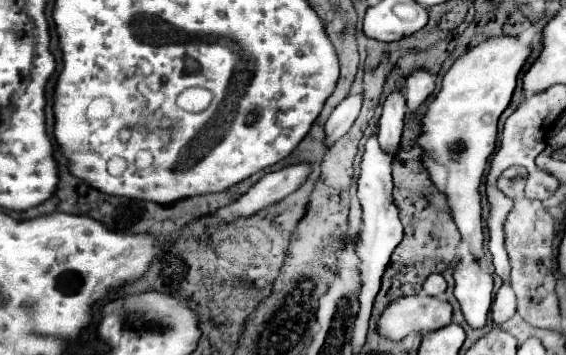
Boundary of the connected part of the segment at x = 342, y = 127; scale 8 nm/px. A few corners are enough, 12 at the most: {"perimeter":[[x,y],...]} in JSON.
{"perimeter":[[349,95],[325,123],[325,147],[351,129],[361,95]]}

